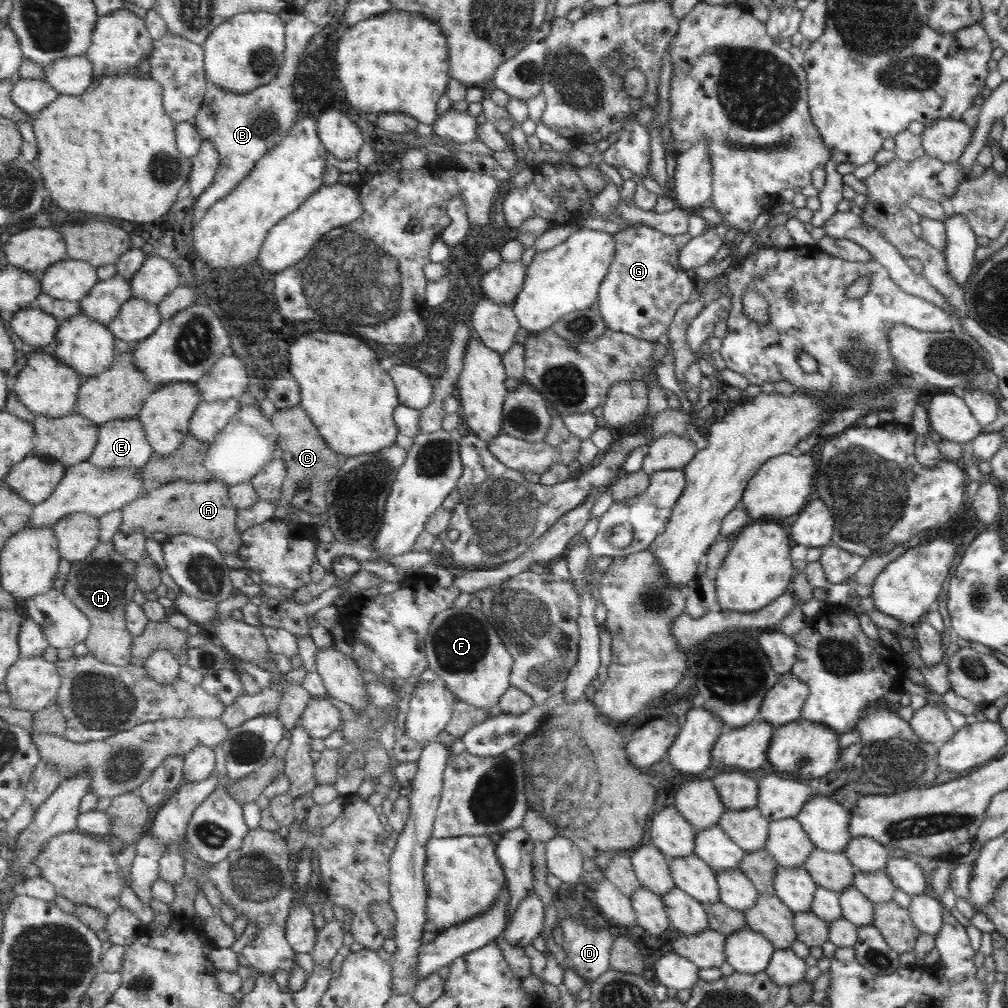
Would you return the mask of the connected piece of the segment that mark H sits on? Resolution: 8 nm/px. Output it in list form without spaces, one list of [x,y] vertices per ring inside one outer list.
[[[100,542],[95,547],[89,558],[71,564],[70,571],[66,577],[62,592],[65,593],[92,622],[91,632],[85,642],[89,652],[99,660],[115,666],[125,666],[133,662],[132,649],[134,636],[126,625],[126,606],[132,601],[132,592],[137,592],[139,585],[136,585],[137,563],[123,556],[112,542]]]

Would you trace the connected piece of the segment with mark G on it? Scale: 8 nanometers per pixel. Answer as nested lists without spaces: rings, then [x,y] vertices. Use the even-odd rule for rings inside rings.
[[[633,224],[614,236],[618,240],[616,255],[603,279],[596,309],[609,329],[657,343],[667,334],[679,306],[696,297],[699,282],[680,263],[680,249],[672,236],[641,224]]]

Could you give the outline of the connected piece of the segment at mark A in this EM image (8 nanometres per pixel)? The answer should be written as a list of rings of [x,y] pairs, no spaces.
[[[173,481],[143,494],[122,508],[123,522],[120,531],[143,535],[163,533],[192,535],[213,541],[223,552],[239,552],[243,546],[239,533],[239,508],[230,495],[230,485],[223,481]]]

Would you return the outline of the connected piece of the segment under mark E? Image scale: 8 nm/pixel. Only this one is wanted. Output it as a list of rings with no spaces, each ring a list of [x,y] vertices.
[[[138,418],[117,420],[99,430],[99,442],[88,460],[101,469],[143,469],[153,459],[154,449]]]

